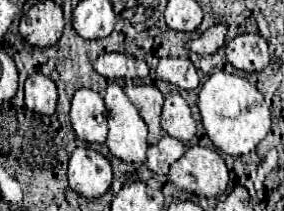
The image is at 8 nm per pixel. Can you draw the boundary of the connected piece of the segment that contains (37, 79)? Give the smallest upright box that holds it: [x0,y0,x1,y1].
[25,74,57,116]

